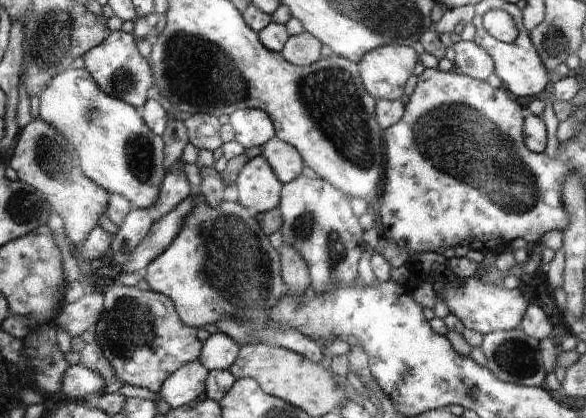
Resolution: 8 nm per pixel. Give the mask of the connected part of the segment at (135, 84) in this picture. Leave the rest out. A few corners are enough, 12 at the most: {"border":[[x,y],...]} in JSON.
{"border":[[134,33],[84,56],[101,88],[142,110],[156,87]]}

